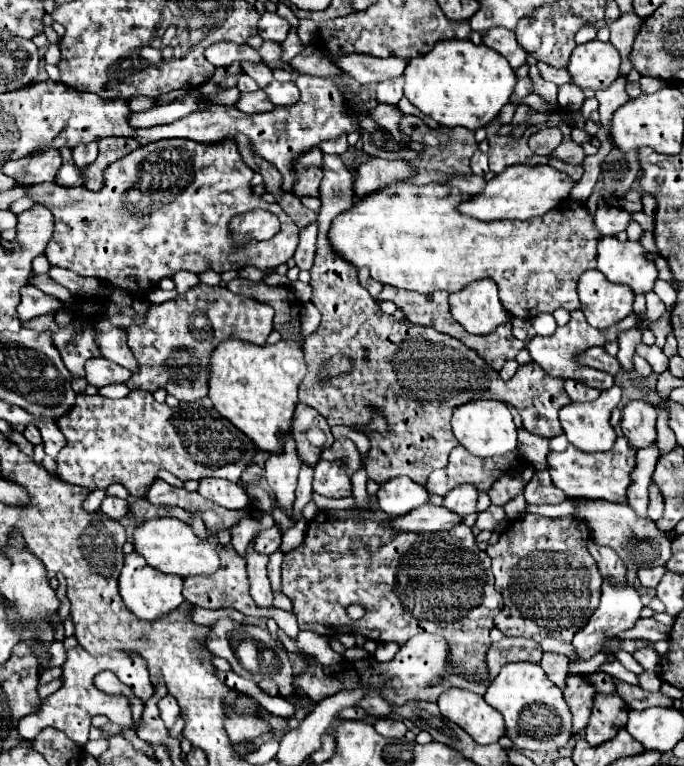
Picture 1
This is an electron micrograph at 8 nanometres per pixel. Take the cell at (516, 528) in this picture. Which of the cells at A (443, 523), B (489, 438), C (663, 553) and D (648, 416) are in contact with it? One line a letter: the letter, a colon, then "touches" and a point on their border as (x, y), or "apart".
A: apart
B: apart
C: touches (582, 521)
D: apart

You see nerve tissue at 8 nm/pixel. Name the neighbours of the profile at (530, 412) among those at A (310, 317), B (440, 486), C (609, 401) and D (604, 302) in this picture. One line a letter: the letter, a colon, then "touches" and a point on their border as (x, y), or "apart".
A: touches (319, 321)
B: touches (442, 466)
C: touches (558, 416)
D: apart

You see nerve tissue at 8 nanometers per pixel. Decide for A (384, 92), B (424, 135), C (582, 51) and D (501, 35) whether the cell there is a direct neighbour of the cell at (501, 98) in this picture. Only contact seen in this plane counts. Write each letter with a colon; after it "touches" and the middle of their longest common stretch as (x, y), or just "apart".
A: touches (402, 85)
B: touches (458, 125)
C: apart
D: touches (499, 54)

